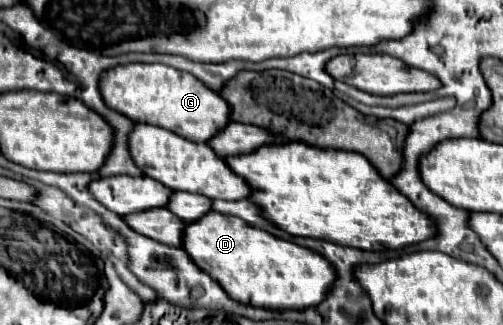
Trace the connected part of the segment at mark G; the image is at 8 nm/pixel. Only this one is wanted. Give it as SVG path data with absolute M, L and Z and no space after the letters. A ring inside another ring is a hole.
M125 64L103 72L101 96L105 104L133 122L147 122L167 128L193 142L209 142L221 126L229 124L229 104L221 94L195 76L165 64Z

